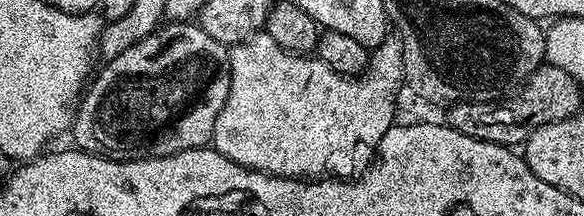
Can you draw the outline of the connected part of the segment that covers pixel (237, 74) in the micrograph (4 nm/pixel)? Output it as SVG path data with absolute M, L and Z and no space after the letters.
M256 34L250 39L243 40L234 45L229 52L229 63L231 66L231 85L229 86L229 98L225 98L225 106L221 114L217 114L215 123L215 134L213 137L213 147L225 158L237 162L241 166L251 168L255 172L267 172L270 176L286 176L288 178L319 178L324 174L343 174L347 164L343 159L354 150L358 144L371 144L378 146L381 138L396 123L395 120L395 99L399 96L399 91L404 91L405 81L403 79L403 51L398 38L388 38L379 43L370 53L369 63L365 71L352 78L342 76L340 72L335 72L323 60L311 54L296 54L286 52L273 38L266 34Z

